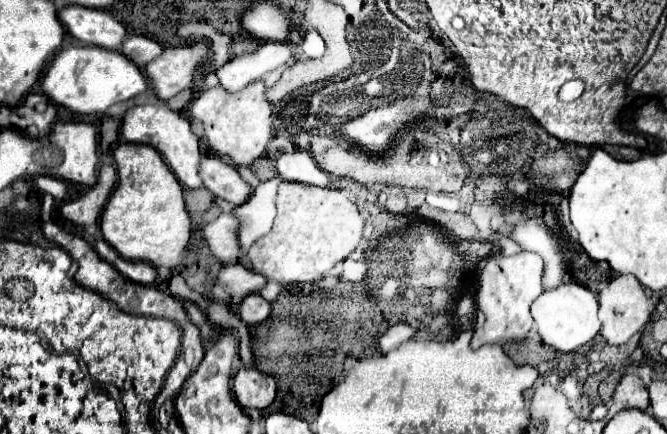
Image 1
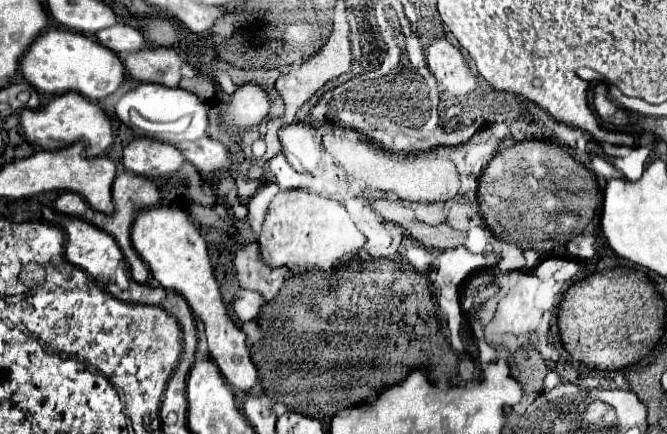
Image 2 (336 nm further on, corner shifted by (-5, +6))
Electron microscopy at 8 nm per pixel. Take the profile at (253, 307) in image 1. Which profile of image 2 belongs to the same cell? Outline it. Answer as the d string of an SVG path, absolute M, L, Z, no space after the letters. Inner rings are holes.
M240 290L238 298L234 300L234 312L238 316L238 320L248 322L252 318L256 318L260 306L264 304L264 298L252 290Z

